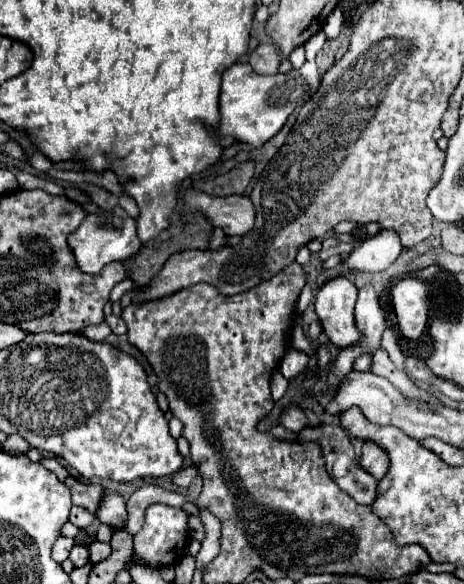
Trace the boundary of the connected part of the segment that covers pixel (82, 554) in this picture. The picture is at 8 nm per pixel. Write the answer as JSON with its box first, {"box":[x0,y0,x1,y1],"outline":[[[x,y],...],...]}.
{"box":[70,543,88,567],"outline":[[[76,543],[70,551],[70,561],[74,563],[74,567],[84,567],[88,563],[88,547]]]}

